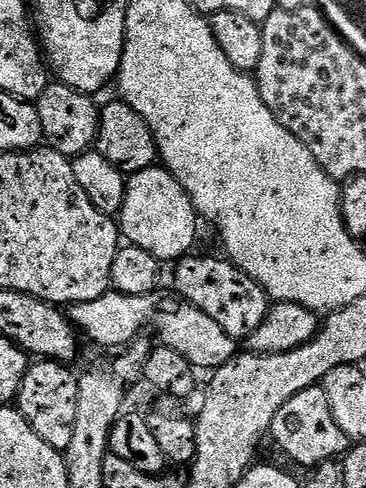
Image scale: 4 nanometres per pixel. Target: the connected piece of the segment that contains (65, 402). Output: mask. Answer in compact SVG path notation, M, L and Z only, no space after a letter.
M36 360L28 367L28 372L20 385L18 395L18 409L22 417L28 419L28 423L50 444L55 450L61 452L68 449L70 440L74 440L74 428L76 413L78 412L78 400L80 392L80 380L77 371L72 371L71 365L51 360Z

